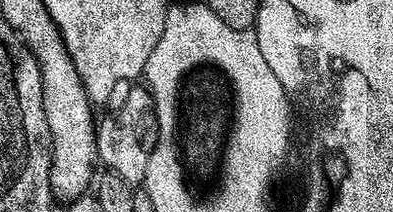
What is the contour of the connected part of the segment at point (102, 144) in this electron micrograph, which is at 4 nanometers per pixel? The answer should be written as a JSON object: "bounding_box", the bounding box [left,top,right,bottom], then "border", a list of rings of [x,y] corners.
{"bounding_box":[96,89,159,186],"border":[[[132,89],[125,95],[120,110],[105,125],[99,126],[96,134],[96,152],[99,160],[103,164],[105,161],[108,164],[107,168],[118,174],[127,185],[143,186],[146,167],[156,146],[159,130],[156,104],[152,101],[151,89]]]}

